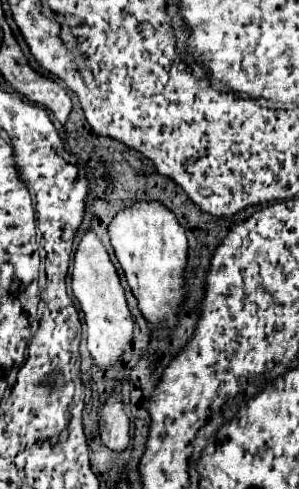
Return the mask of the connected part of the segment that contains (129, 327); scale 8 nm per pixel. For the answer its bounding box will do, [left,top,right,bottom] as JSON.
[71,229,133,367]

